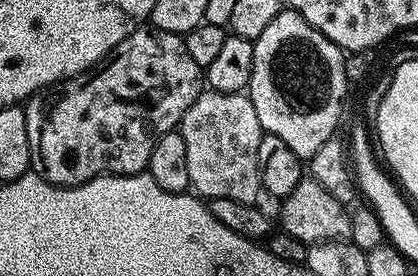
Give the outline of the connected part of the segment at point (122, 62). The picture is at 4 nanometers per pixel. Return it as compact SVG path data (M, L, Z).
M152 27L139 28L87 72L58 81L24 102L32 172L58 187L82 185L106 175L146 172L157 140L180 126L187 107L202 91L203 70L187 52L184 36Z

